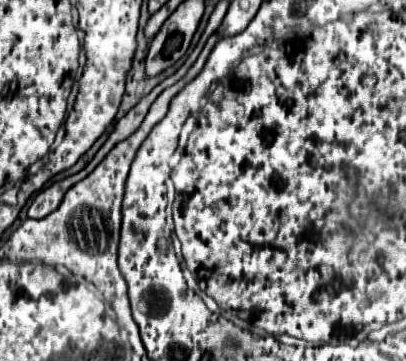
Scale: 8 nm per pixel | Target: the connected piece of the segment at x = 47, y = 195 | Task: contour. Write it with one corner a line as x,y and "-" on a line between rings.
86,166
80,174
70,176
70,178
66,178
66,180
60,180
60,182
54,182
52,186
44,188
42,192
38,192
36,198
32,200
30,208
28,208
28,216
30,216
30,218
44,218
44,216
48,216
50,212
54,212
54,210
58,208
62,196
66,194
66,190
68,190
70,186
74,186
78,180
82,180
90,170
92,170
92,168

